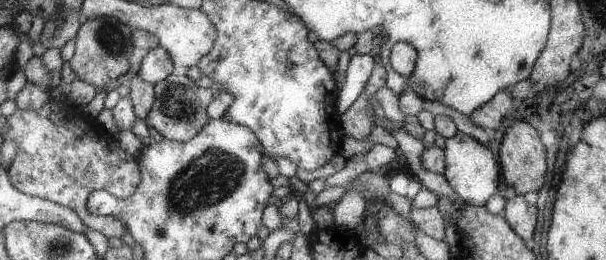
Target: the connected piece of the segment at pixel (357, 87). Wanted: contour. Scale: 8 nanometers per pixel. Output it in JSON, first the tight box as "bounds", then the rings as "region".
{"bounds":[337,53,375,114],"region":[[[356,53],[350,58],[350,63],[345,74],[345,83],[337,94],[337,111],[343,114],[349,110],[351,104],[363,94],[367,82],[375,71],[374,57]]]}

